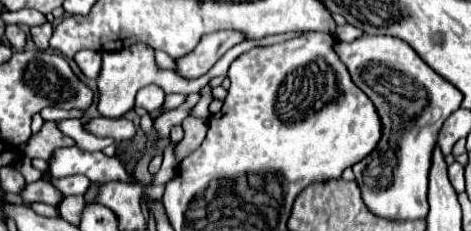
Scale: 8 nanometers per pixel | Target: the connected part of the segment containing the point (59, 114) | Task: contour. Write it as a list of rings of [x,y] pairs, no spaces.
[[[45,107],[43,109],[43,119],[45,121],[63,121],[69,117],[81,117],[83,111],[65,111],[65,109],[57,109],[57,107]]]

